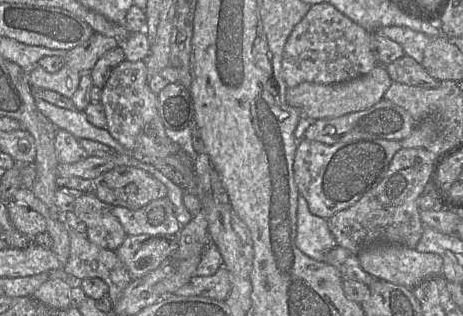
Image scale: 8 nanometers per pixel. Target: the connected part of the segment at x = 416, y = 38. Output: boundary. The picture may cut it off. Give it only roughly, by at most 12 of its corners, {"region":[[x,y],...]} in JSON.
{"region":[[380,27],[373,33],[399,43],[420,64],[433,38],[408,27]]}

